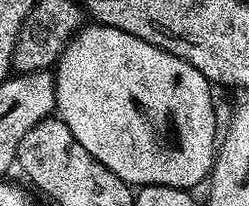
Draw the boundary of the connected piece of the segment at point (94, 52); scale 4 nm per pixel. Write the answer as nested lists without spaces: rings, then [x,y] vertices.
[[[93,22],[91,25],[81,27],[80,32],[72,38],[66,45],[66,49],[56,60],[54,68],[56,76],[56,110],[55,114],[68,126],[70,133],[110,173],[114,173],[123,183],[139,189],[149,185],[170,185],[181,189],[196,189],[196,186],[203,184],[212,174],[212,165],[216,162],[216,152],[218,150],[218,134],[216,135],[216,107],[212,104],[213,84],[194,65],[182,61],[182,57],[174,57],[174,53],[166,53],[150,41],[142,41],[142,37],[130,37],[130,33],[122,33],[122,29],[110,29],[106,25]]]

